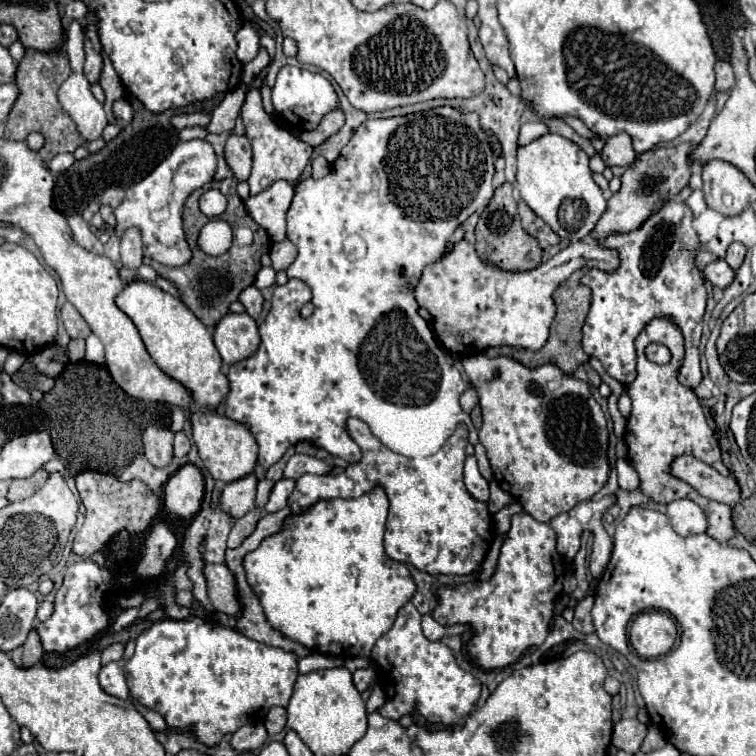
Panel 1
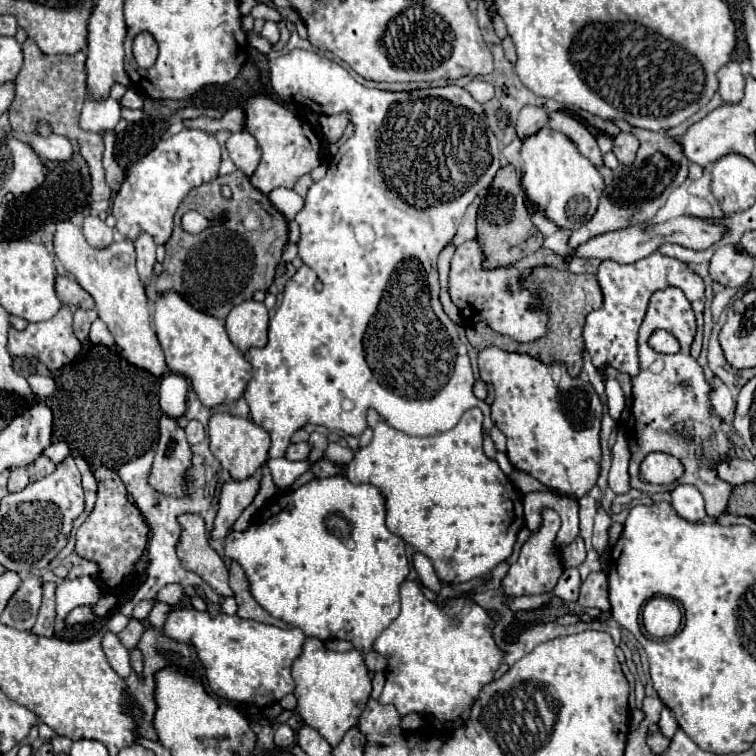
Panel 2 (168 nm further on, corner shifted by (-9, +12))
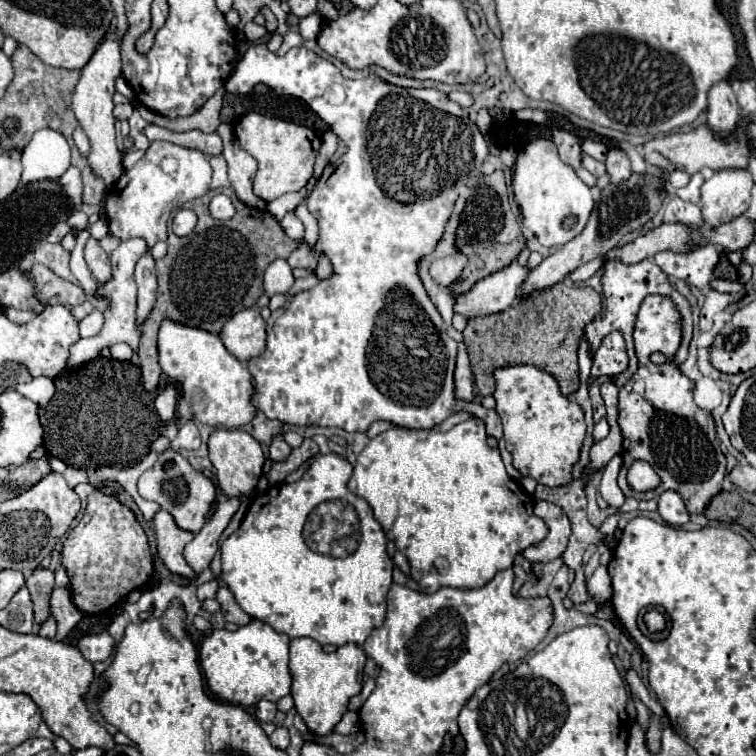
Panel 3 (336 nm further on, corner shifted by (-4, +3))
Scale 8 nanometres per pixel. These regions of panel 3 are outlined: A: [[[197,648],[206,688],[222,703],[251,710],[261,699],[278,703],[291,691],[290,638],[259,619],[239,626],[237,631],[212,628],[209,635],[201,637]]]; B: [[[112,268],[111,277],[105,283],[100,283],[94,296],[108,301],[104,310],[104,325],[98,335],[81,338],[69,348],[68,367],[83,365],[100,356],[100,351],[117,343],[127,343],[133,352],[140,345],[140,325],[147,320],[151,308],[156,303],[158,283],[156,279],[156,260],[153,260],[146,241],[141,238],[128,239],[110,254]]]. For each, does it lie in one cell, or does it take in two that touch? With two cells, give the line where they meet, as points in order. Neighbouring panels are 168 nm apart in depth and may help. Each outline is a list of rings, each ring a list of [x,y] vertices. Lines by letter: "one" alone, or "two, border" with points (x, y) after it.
A: one
B: two, border (148, 251), (135, 263), (133, 269), (133, 279), (137, 288), (135, 319), (139, 326)

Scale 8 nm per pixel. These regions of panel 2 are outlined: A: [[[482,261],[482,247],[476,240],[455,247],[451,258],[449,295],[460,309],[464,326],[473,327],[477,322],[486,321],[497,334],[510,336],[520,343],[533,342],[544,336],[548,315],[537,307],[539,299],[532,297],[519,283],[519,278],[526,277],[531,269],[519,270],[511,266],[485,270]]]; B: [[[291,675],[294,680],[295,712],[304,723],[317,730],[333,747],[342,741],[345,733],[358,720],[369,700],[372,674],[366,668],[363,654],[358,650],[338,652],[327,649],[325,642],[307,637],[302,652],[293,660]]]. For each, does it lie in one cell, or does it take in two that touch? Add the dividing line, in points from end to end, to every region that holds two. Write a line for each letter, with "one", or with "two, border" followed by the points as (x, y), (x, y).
A: one
B: one

